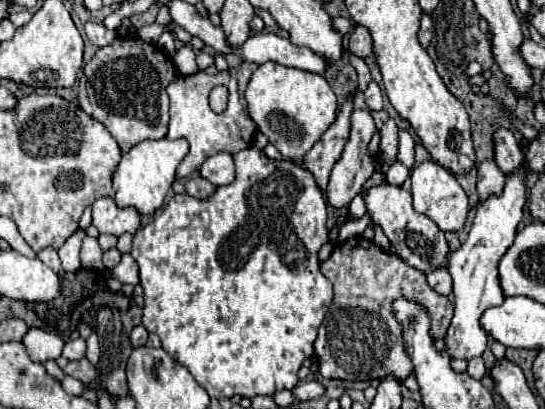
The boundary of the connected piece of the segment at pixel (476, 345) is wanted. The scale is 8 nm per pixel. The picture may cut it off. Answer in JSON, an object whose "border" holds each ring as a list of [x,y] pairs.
{"border":[[[525,161],[523,165],[519,165],[507,175],[503,193],[491,195],[477,205],[467,241],[459,249],[451,251],[447,257],[447,269],[453,277],[455,315],[447,329],[445,345],[447,345],[447,353],[455,359],[479,357],[483,355],[487,347],[487,333],[483,333],[479,325],[479,317],[483,315],[485,309],[501,305],[505,299],[503,291],[499,289],[497,263],[505,255],[505,251],[511,247],[517,233],[517,225],[523,217],[523,207],[527,203],[527,191],[525,191],[527,175],[529,175],[529,163]]]}

